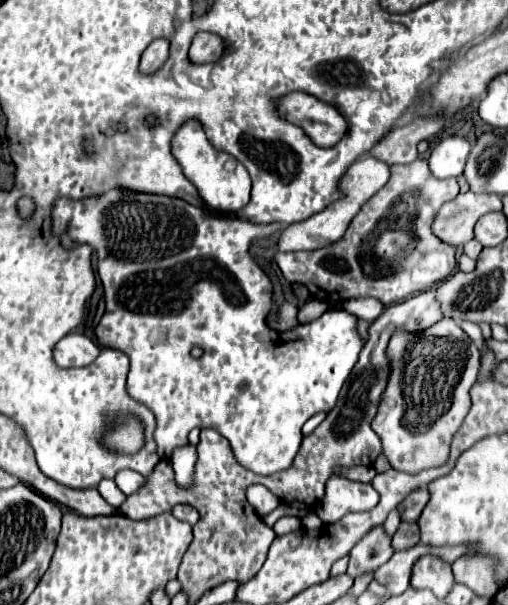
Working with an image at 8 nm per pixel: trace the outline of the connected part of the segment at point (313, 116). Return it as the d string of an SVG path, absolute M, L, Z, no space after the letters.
M293 91L279 97L277 101L277 111L281 117L301 127L305 135L321 147L335 145L343 137L343 131L347 131L347 121L343 115L313 95Z

